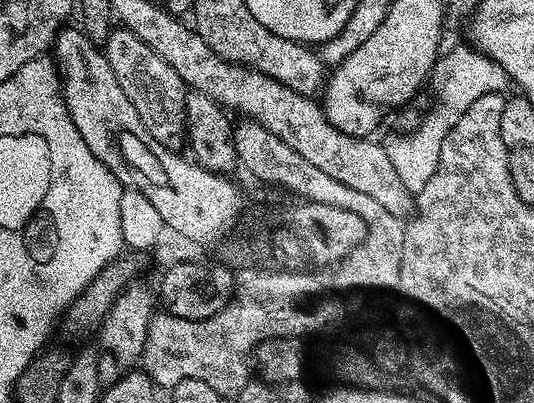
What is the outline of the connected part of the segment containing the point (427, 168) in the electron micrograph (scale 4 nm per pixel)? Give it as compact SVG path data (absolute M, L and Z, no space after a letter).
M456 46L444 50L435 62L435 70L431 72L429 87L435 90L435 108L424 117L423 124L408 135L399 135L396 139L386 140L385 146L389 153L389 161L401 176L405 189L417 193L433 177L437 169L437 161L441 157L441 145L451 132L451 126L477 101L477 97L485 97L485 93L494 91L506 92L509 80L505 69L497 61L470 46L467 51L458 51Z

